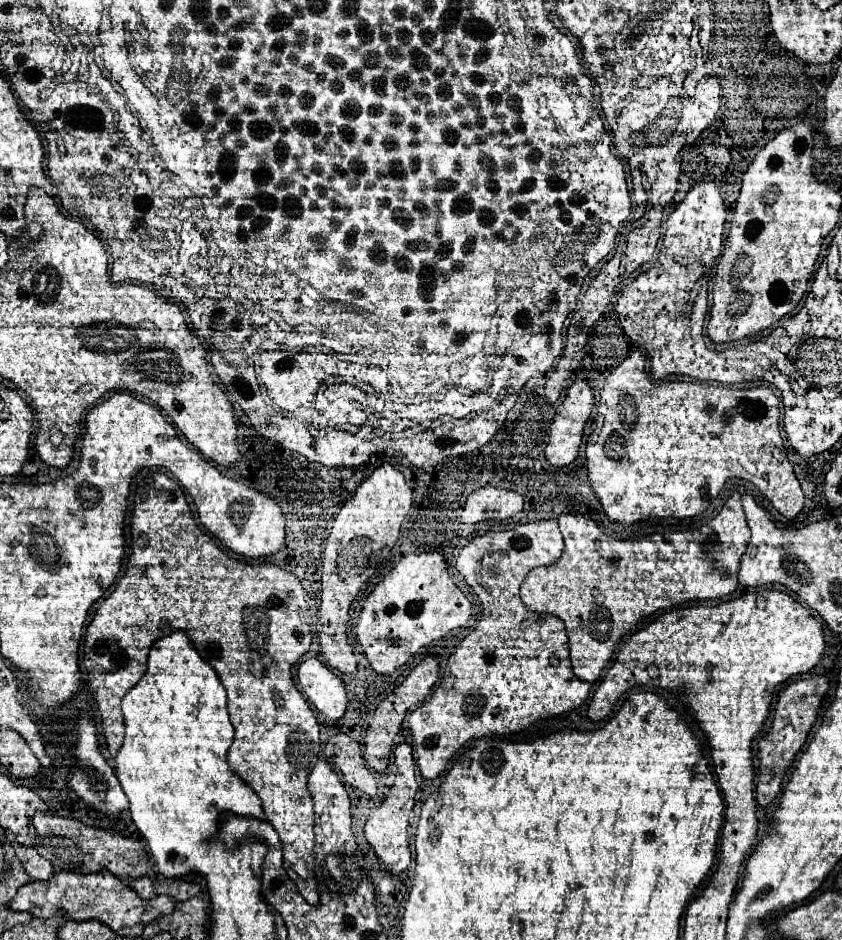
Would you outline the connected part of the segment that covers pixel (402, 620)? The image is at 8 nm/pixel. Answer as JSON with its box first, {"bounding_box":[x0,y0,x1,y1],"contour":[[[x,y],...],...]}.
{"bounding_box":[358,553,472,675],"contour":[[[412,553],[402,557],[400,563],[368,595],[358,619],[358,641],[364,647],[372,669],[380,675],[390,675],[398,667],[402,667],[412,655],[416,655],[422,647],[430,645],[438,637],[446,637],[452,629],[464,627],[470,615],[472,605],[448,575],[444,557],[440,553]]]}

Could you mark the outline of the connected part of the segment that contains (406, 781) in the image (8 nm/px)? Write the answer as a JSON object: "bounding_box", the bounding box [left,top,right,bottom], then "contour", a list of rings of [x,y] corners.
{"bounding_box":[364,743,418,873],"contour":[[[408,743],[398,745],[393,755],[397,767],[394,787],[390,789],[384,803],[380,807],[372,809],[372,815],[368,817],[366,827],[364,827],[364,835],[380,860],[382,869],[386,869],[390,873],[400,873],[400,871],[406,871],[410,865],[408,819],[410,819],[410,813],[414,807],[414,795],[416,795],[418,783],[416,783],[416,763],[412,757],[412,747]]]}

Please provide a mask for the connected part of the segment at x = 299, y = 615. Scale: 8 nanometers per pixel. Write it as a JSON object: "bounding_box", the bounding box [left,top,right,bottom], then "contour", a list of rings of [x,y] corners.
{"bounding_box":[84,473,320,905],"contour":[[[152,473],[148,477],[142,477],[142,481],[136,481],[132,485],[132,493],[130,493],[130,503],[132,503],[132,555],[128,559],[128,569],[124,573],[124,577],[118,581],[116,589],[112,591],[112,595],[108,599],[104,599],[94,615],[94,619],[90,621],[88,629],[86,629],[86,637],[84,637],[84,667],[88,671],[88,683],[92,685],[92,693],[98,701],[98,707],[100,707],[100,715],[102,715],[102,725],[104,725],[104,735],[106,735],[106,743],[108,743],[108,751],[112,755],[118,755],[120,751],[120,745],[122,745],[122,739],[124,739],[124,717],[122,717],[122,709],[120,709],[120,703],[122,703],[122,697],[140,681],[140,677],[146,673],[146,659],[148,659],[148,647],[156,641],[156,639],[162,639],[166,635],[170,635],[172,631],[186,631],[188,639],[194,643],[198,655],[202,655],[202,659],[206,663],[210,663],[214,667],[214,671],[218,673],[218,679],[220,683],[224,685],[226,689],[226,695],[228,695],[228,713],[230,713],[230,721],[236,729],[236,735],[234,735],[234,743],[228,751],[228,763],[230,767],[256,791],[256,795],[262,799],[262,807],[264,807],[264,813],[266,813],[266,819],[274,825],[274,829],[278,831],[280,835],[280,841],[282,841],[282,849],[284,849],[284,869],[286,873],[290,875],[290,879],[298,885],[298,891],[300,895],[310,903],[310,905],[320,905],[320,897],[318,897],[318,887],[316,887],[316,881],[314,879],[308,879],[308,881],[302,881],[294,871],[292,871],[292,865],[298,861],[298,857],[314,857],[314,807],[312,807],[312,797],[310,797],[310,791],[306,787],[308,783],[308,775],[310,771],[314,769],[318,757],[320,757],[320,731],[318,731],[318,721],[314,717],[314,711],[310,709],[308,701],[302,697],[302,693],[296,689],[296,683],[294,683],[294,675],[292,675],[292,667],[300,661],[300,657],[304,653],[310,651],[312,647],[312,631],[310,631],[310,617],[308,617],[308,599],[306,599],[306,593],[300,585],[300,581],[290,573],[290,571],[284,571],[272,563],[260,563],[260,565],[254,565],[254,563],[248,563],[248,561],[236,561],[232,557],[228,557],[216,543],[214,539],[204,533],[196,523],[194,523],[194,517],[192,517],[192,511],[188,507],[188,501],[186,501],[186,495],[184,491],[180,489],[180,485],[170,479],[168,475],[164,473]]]}

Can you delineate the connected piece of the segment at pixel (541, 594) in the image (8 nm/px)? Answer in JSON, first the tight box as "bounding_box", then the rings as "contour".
{"bounding_box":[520,493,750,683],"contour":[[[734,493],[722,511],[718,521],[714,519],[714,531],[702,527],[698,531],[666,532],[636,541],[618,541],[602,533],[602,529],[584,515],[560,515],[560,531],[564,535],[564,555],[560,561],[538,567],[528,573],[520,587],[522,603],[534,613],[548,613],[564,621],[570,639],[570,659],[574,675],[586,683],[600,679],[604,667],[612,661],[618,641],[630,633],[638,623],[646,621],[660,609],[674,607],[686,601],[702,599],[726,599],[738,589],[740,559],[750,543],[750,529],[740,503],[740,493]]]}

